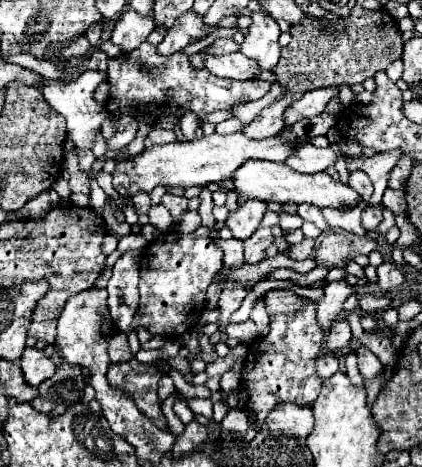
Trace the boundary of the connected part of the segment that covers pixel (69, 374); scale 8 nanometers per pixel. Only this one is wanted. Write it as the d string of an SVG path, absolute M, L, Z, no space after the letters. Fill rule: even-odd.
M61 361L55 375L49 377L49 381L43 381L37 391L39 395L31 401L31 405L37 411L43 411L47 415L57 417L59 403L65 403L65 409L79 403L83 397L85 381L83 381L83 367L81 365L69 365L67 361Z

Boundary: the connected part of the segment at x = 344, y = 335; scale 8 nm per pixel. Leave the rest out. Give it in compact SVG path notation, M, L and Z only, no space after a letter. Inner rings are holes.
M339 319L331 325L329 333L327 333L327 349L329 351L337 351L341 347L345 347L351 341L351 329L349 329L349 321L347 319Z

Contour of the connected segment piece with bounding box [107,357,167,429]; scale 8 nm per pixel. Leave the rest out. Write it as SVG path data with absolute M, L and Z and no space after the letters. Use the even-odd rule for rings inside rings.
M135 357L133 361L123 361L117 365L109 365L107 379L113 387L119 387L127 391L135 399L135 405L145 413L159 429L167 429L165 415L161 413L161 403L157 397L157 381L159 381L159 371L153 369L147 363L139 363ZM147 373L155 375L147 375Z

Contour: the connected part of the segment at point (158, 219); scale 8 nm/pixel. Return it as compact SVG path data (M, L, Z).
M153 205L151 211L149 211L149 223L155 225L159 231L167 233L171 231L171 223L169 223L169 211L163 207L163 205Z

